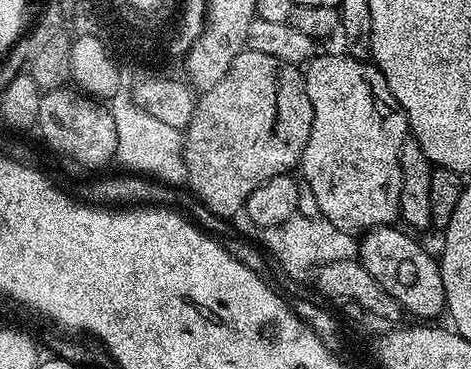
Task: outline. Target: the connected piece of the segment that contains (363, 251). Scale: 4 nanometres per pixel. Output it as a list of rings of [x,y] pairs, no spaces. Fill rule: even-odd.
[[[388,225],[374,227],[358,240],[357,258],[369,274],[402,305],[408,316],[416,315],[419,321],[435,321],[440,314],[444,314],[447,302],[445,301],[445,285],[441,281],[439,259],[431,256],[414,234],[406,230],[398,231],[398,226]]]

